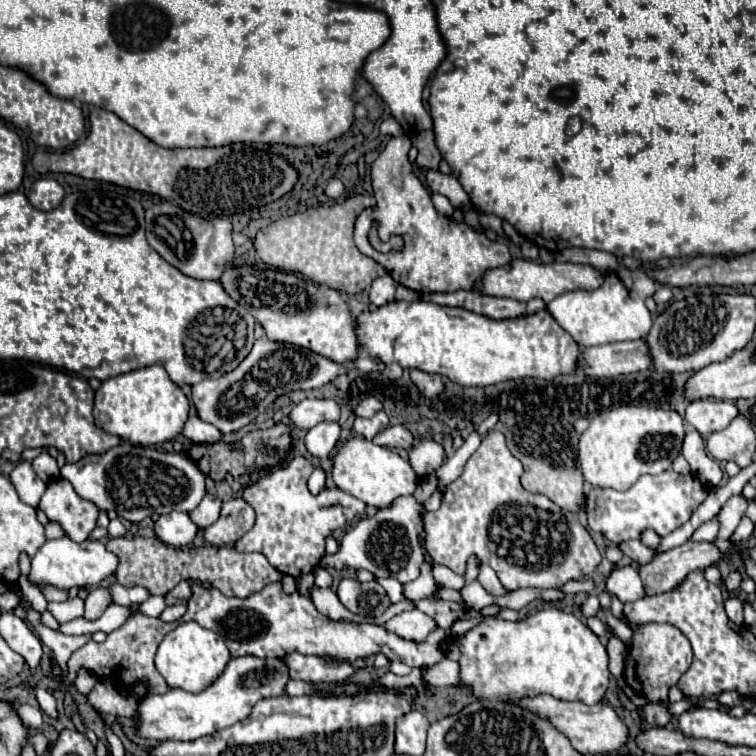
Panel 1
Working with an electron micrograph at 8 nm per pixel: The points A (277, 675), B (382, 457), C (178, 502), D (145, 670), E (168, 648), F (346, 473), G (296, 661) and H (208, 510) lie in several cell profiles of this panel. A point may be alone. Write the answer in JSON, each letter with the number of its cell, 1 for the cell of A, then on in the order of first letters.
{"A":1,"B":2,"C":3,"D":4,"E":5,"F":2,"G":6,"H":7}

